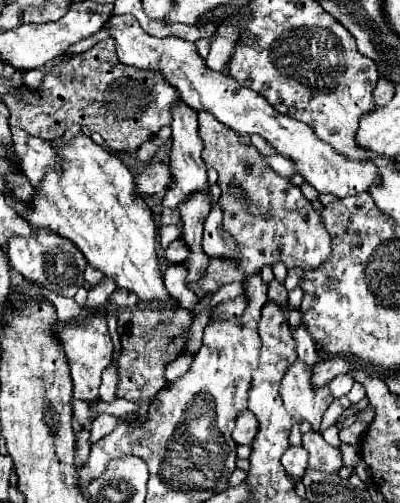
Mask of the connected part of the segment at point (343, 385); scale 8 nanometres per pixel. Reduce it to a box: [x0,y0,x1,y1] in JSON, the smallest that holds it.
[330,374,354,398]

